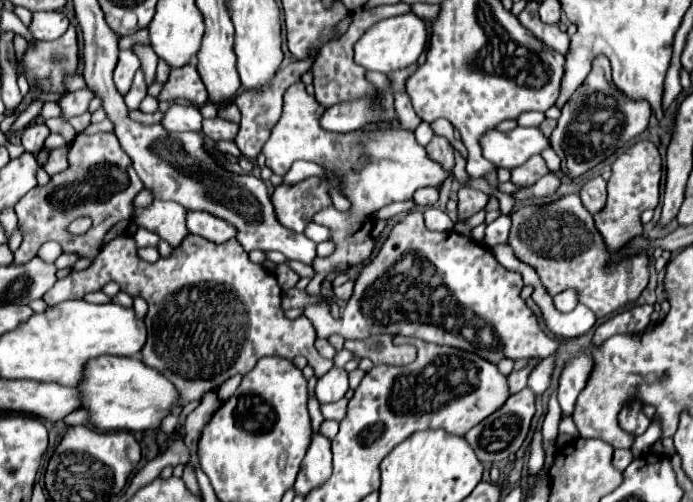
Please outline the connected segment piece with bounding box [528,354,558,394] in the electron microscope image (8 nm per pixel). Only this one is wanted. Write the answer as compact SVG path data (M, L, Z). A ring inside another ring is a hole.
M552 354L552 356L544 358L542 364L530 374L528 386L530 386L536 394L544 394L546 388L550 386L550 378L552 378L552 372L554 372L554 368L556 368L556 356L558 356L558 354Z

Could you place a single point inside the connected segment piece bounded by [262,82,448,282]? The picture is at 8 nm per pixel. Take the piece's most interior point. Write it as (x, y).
(396, 165)

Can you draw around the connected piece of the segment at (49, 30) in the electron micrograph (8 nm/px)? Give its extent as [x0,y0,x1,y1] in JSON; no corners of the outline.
[30,12,68,40]

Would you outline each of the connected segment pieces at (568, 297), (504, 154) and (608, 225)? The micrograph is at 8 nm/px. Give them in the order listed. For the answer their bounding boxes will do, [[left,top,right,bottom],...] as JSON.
[[554,290,578,312],[480,126,550,168],[594,140,662,250]]

